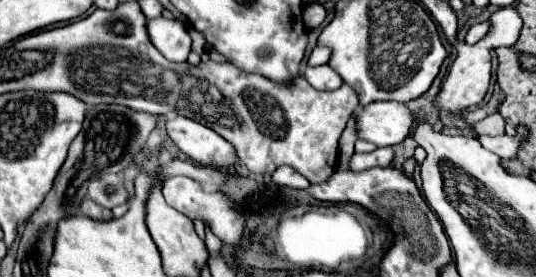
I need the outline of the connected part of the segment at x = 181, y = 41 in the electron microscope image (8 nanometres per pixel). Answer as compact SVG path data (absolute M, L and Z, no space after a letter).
M157 17L147 21L147 31L153 45L161 51L163 57L169 61L187 61L187 55L191 51L191 37L183 23Z

